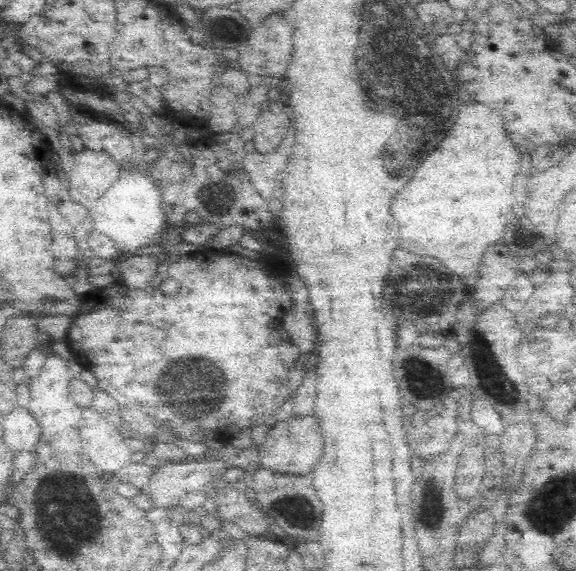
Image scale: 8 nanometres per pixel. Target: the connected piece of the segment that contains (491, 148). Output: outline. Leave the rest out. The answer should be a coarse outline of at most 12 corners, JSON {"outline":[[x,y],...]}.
{"outline":[[461,101],[393,199],[401,247],[475,283],[521,151]]}

